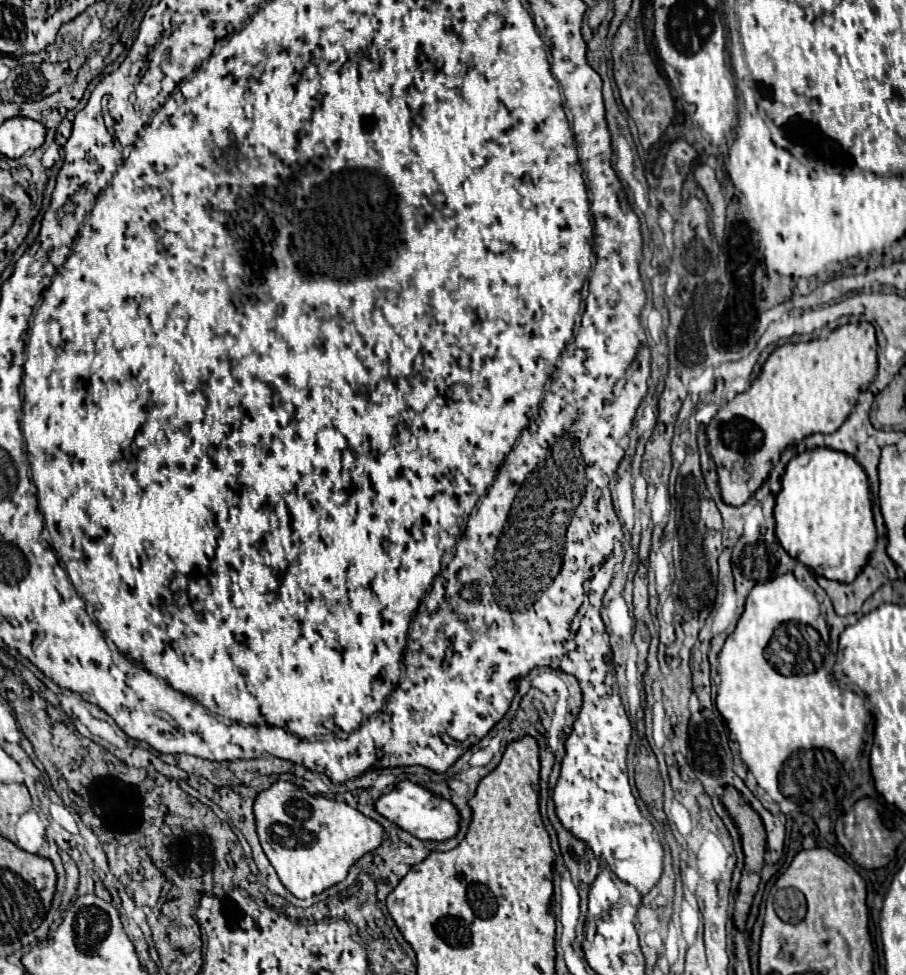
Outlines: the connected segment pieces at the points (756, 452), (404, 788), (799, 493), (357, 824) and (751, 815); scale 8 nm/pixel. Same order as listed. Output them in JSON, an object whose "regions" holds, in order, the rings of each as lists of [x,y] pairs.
{"regions":[[[[868,321],[842,325],[834,329],[826,339],[778,347],[768,357],[762,373],[752,381],[748,391],[738,393],[732,401],[728,401],[706,427],[708,451],[716,463],[722,501],[726,505],[746,503],[752,493],[766,481],[772,469],[772,461],[780,459],[780,453],[788,445],[796,445],[814,433],[834,433],[854,409],[860,385],[868,385],[876,377],[876,369],[876,335]]],[[[404,781],[404,783],[400,783],[400,789],[394,789],[386,795],[382,795],[376,801],[376,811],[382,817],[386,817],[388,821],[396,823],[400,829],[404,829],[410,835],[424,839],[424,841],[446,841],[458,833],[460,817],[458,817],[456,807],[450,801],[446,801],[438,795],[432,795],[430,791],[426,791],[420,785],[414,785],[410,781]]],[[[818,447],[790,459],[774,507],[776,537],[784,551],[816,575],[850,583],[876,545],[870,487],[864,469],[846,453]]],[[[276,781],[262,793],[258,793],[254,801],[254,817],[256,831],[260,837],[260,845],[276,869],[282,885],[298,899],[308,899],[324,889],[346,879],[348,869],[368,851],[374,851],[382,843],[382,825],[374,819],[364,817],[360,811],[348,807],[346,803],[326,799],[322,795],[310,795],[306,789],[300,789],[288,781]]],[[[724,787],[722,803],[724,803],[726,811],[730,813],[730,817],[734,819],[734,823],[740,831],[740,841],[742,841],[742,849],[744,849],[744,871],[742,871],[742,879],[740,879],[740,885],[738,885],[738,897],[736,897],[736,903],[734,903],[734,909],[736,909],[734,911],[734,927],[738,931],[744,931],[748,911],[750,911],[752,899],[754,899],[758,883],[760,883],[760,869],[764,865],[764,851],[766,851],[766,833],[764,833],[764,825],[762,825],[762,819],[758,817],[758,813],[742,799],[742,795],[734,787]]]]}

